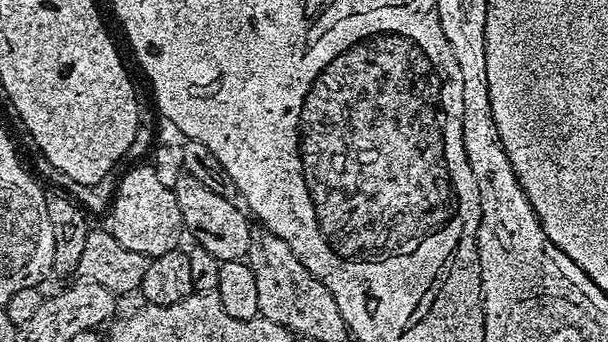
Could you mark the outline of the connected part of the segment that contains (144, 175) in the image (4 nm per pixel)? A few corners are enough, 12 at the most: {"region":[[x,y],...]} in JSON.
{"region":[[155,167],[119,176],[112,236],[155,257],[181,246],[175,190]]}

